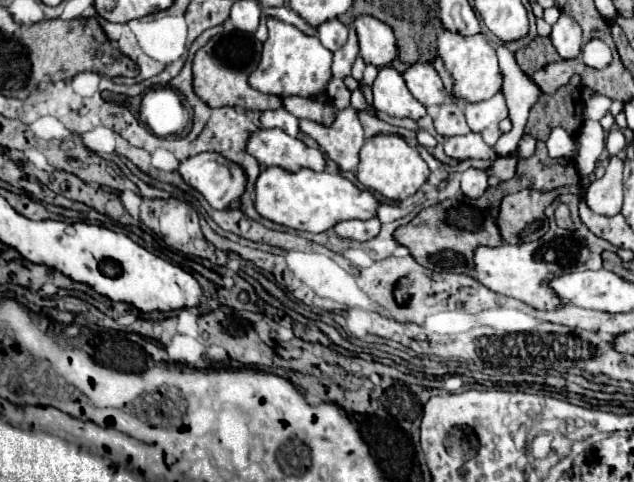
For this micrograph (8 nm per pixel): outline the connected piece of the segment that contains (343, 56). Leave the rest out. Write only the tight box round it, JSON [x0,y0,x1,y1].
[331,29,358,79]

